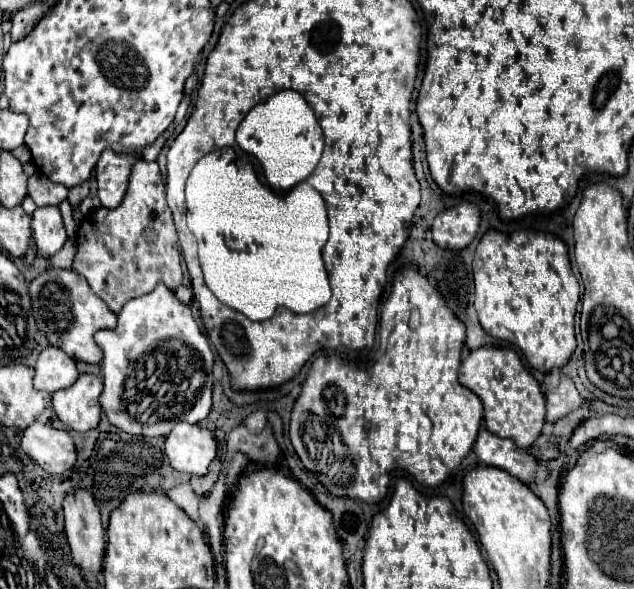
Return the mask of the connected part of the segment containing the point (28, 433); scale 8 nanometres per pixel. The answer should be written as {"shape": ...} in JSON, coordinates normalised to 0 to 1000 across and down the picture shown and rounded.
{"shape":[[[47,720],[28,733],[28,750],[35,767],[79,805],[98,805],[120,784],[120,761],[110,737],[79,720]]]}

